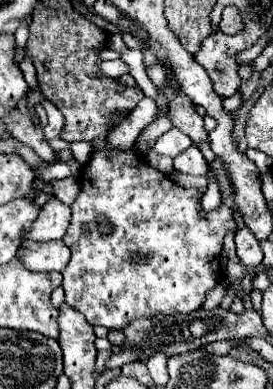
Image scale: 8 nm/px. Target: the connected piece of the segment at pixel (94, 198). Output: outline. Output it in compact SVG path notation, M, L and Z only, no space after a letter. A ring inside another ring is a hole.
M107 135L95 137L91 147L93 153L77 177L81 183L81 193L71 205L73 219L61 239L71 249L69 265L63 271L65 301L73 309L81 311L91 325L103 325L107 329L123 329L125 321L149 317L153 313L171 315L197 311L203 305L207 291L223 279L221 249L225 235L229 231L237 231L235 211L223 203L213 211L203 211L201 193L197 189L177 185L173 179L153 169L135 149L113 149ZM99 217L107 217L115 223L115 231L111 235L103 237L97 233ZM139 253L147 259L133 261Z

